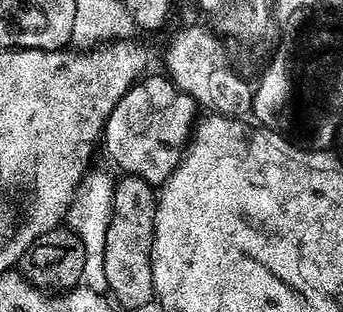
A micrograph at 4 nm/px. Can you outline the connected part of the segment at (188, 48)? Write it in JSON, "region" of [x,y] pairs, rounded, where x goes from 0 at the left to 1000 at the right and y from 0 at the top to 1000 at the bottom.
{"region":[[[542,83],[504,115],[478,179],[481,234],[501,266],[557,308],[580,343],[615,362],[706,385],[741,337],[729,272],[708,253],[694,256],[691,237],[662,208],[656,131],[615,93],[586,83]]]}

